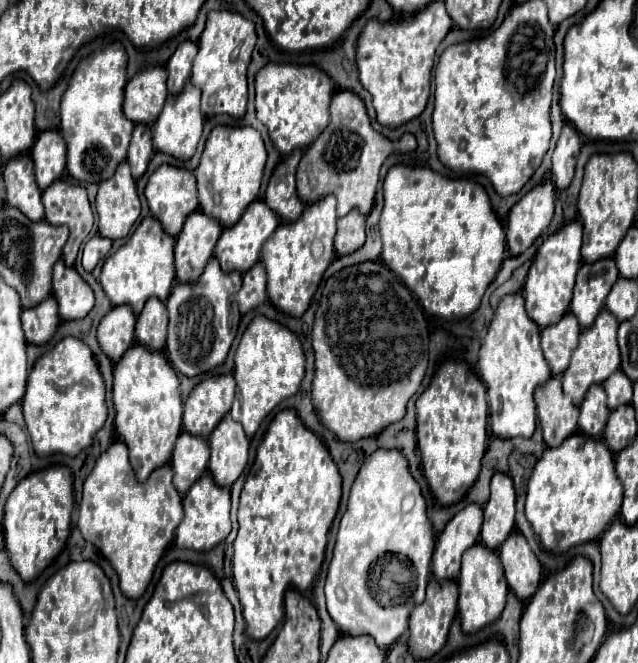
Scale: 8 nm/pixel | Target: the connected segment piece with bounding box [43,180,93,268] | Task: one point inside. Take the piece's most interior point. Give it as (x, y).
(65, 205)

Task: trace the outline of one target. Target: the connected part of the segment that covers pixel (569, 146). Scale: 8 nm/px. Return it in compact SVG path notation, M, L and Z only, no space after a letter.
M565 124L561 138L553 152L553 170L551 172L553 172L553 184L557 190L565 190L571 184L581 146L583 146L583 140L581 140L579 132L573 126Z

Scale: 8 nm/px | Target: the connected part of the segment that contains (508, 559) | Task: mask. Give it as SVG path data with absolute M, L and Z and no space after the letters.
M513 532L499 548L507 584L519 600L529 600L541 582L541 564L533 556L527 540Z

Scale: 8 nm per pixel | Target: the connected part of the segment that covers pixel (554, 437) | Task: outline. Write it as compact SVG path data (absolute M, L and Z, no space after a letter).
M553 376L545 386L535 392L537 418L543 428L545 444L557 446L577 430L579 410L569 398L561 392L561 380Z

